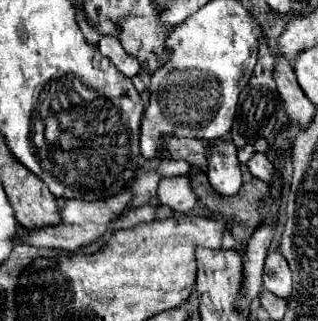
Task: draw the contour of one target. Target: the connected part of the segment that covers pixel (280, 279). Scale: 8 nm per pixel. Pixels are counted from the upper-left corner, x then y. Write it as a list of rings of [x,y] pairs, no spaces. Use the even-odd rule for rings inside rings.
[[[279,251],[269,253],[265,259],[263,287],[283,299],[291,295],[291,271],[289,271],[285,257]]]

